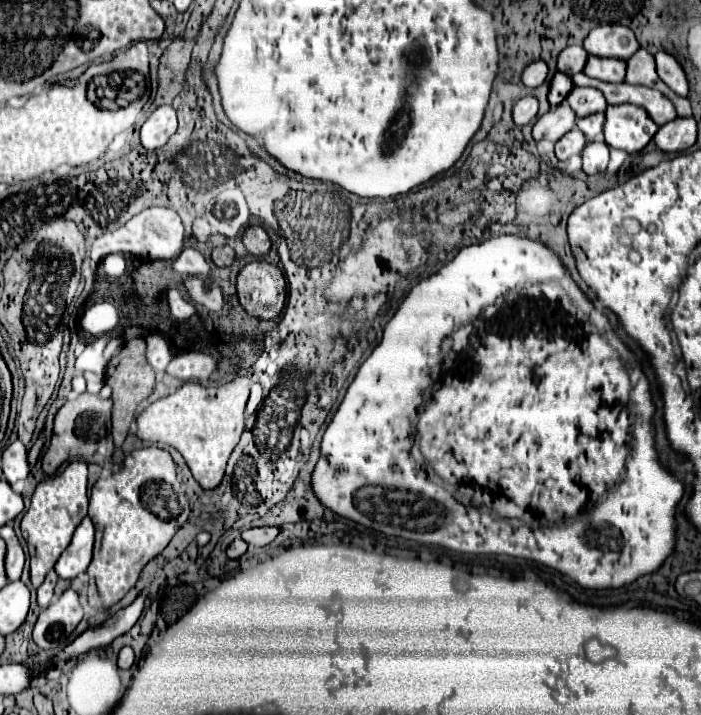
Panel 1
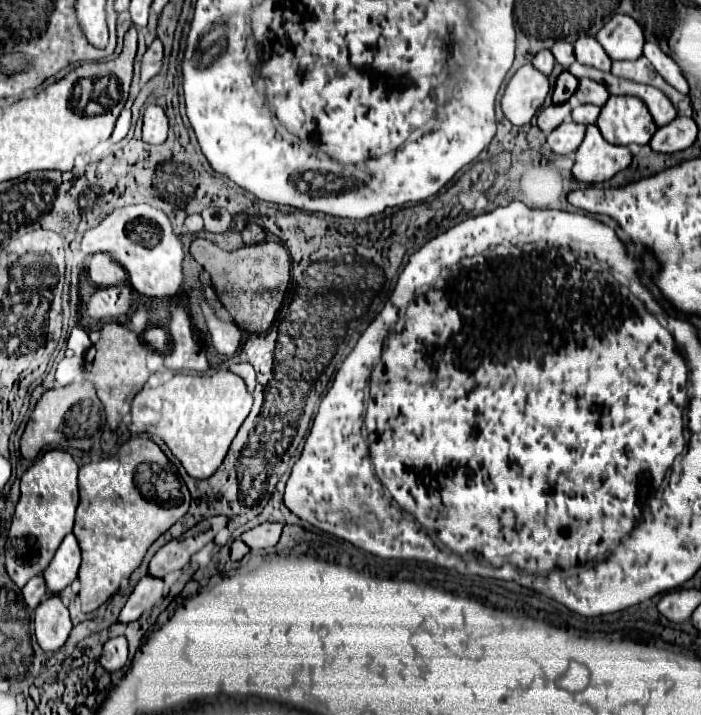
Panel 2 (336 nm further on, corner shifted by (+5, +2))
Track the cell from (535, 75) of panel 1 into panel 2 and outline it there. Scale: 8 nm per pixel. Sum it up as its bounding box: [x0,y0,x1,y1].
[532,51,554,75]

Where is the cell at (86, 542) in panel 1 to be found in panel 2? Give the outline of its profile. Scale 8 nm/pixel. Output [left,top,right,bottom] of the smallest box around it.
[44,533,80,593]

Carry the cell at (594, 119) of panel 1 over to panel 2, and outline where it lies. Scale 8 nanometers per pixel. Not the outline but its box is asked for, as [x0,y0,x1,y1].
[572,105,600,125]

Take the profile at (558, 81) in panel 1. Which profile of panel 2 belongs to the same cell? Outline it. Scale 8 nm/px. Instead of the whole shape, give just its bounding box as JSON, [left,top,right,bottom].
[552,71,578,103]

